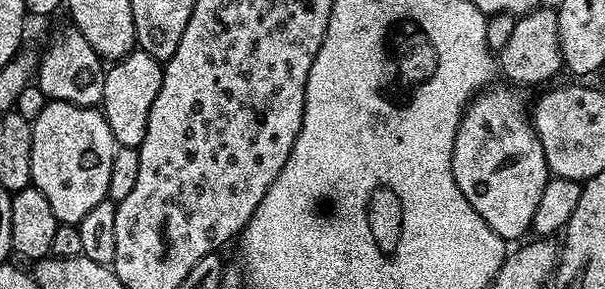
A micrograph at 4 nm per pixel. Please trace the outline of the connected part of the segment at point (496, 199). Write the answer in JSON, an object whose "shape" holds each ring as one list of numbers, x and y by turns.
{"shape":[[508,85,495,86,489,86,464,112,464,120,454,137,452,172,458,189,462,189,462,197,466,197,470,205,474,205,482,221,486,221,486,225,490,225,490,229,494,229,498,237,505,241,523,240,523,235,532,231,535,209,538,208,543,190,550,180,550,172,539,137,532,127,529,108,524,108,524,99,519,95,521,92]]}

